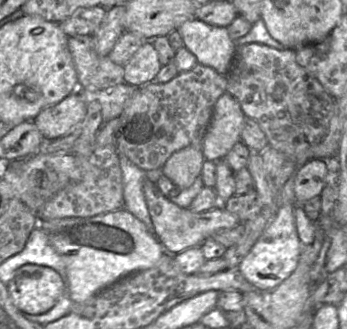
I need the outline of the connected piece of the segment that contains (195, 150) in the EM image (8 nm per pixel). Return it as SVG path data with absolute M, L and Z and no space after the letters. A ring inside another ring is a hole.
M189 146L168 158L162 168L163 175L179 188L188 188L201 175L204 162L202 148Z

